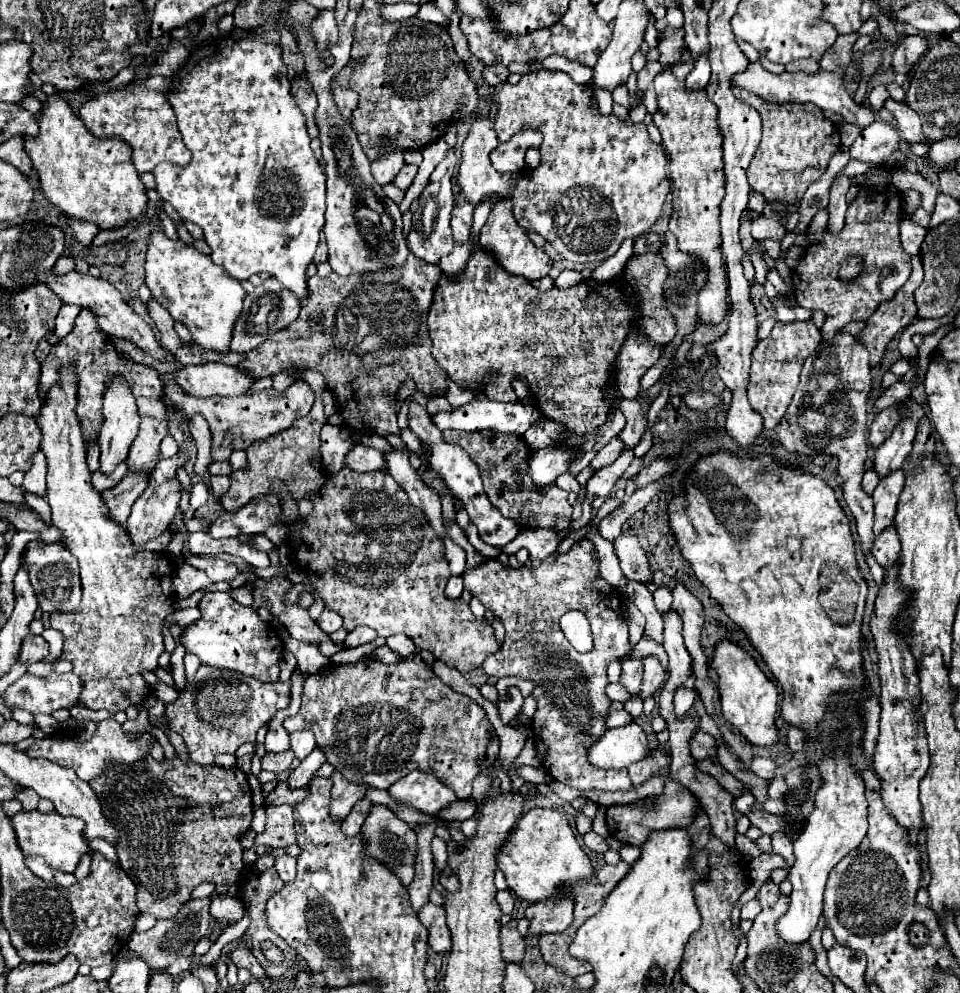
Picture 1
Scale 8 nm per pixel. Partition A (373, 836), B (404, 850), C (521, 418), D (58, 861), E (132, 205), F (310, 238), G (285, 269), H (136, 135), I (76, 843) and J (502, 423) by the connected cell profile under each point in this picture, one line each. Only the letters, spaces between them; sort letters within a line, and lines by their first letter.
A B
C J
D I
E
F G
H

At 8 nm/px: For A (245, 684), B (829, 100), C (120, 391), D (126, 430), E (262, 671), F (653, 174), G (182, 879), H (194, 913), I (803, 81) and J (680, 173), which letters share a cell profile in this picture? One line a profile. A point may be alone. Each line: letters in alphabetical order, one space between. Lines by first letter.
A
B I
C D
E
F
G
H
J

